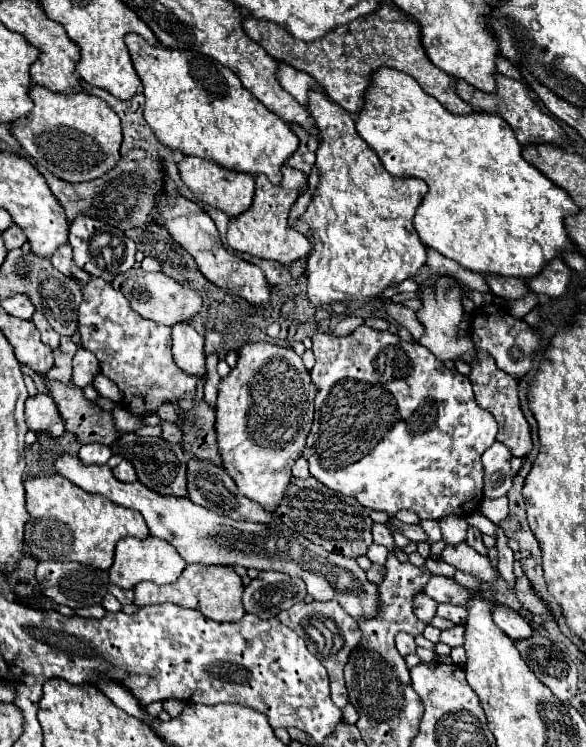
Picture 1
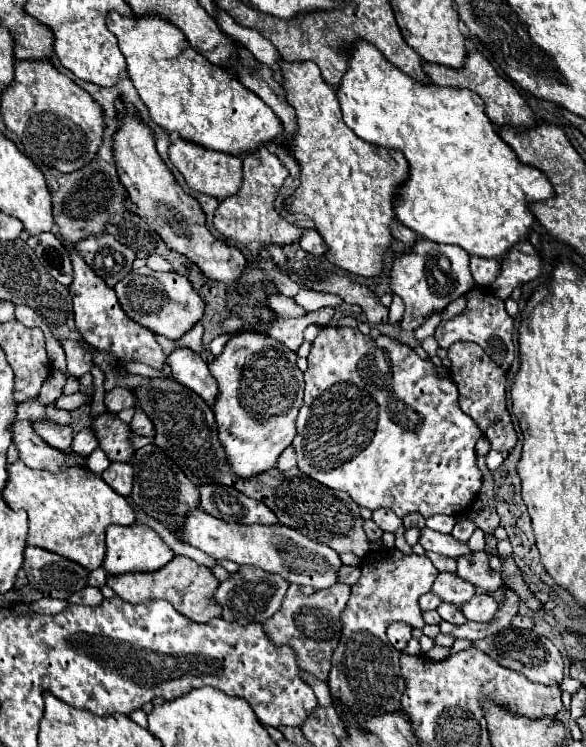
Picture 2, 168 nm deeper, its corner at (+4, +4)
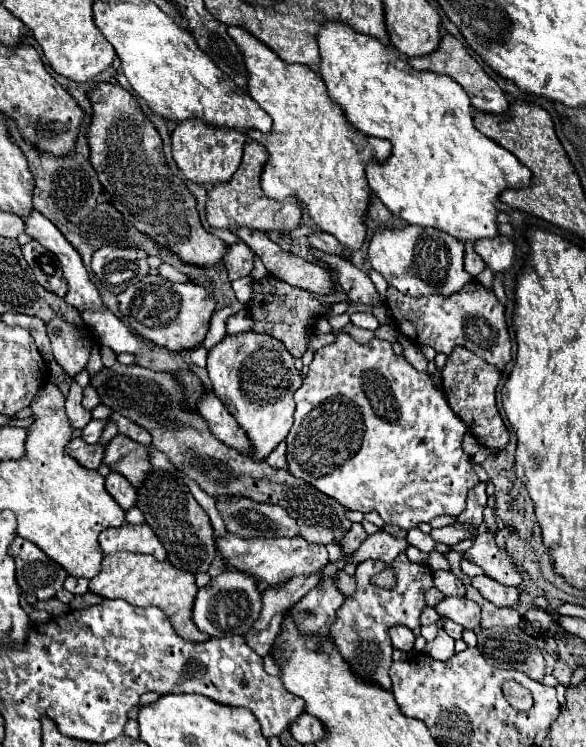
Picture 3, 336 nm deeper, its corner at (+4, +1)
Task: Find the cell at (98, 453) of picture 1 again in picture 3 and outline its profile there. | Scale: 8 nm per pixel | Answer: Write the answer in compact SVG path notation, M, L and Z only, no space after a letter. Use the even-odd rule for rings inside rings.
M92 419L84 429L82 429L82 439L86 443L98 443L100 437L102 437L102 429L104 429L106 421L98 421L98 419Z

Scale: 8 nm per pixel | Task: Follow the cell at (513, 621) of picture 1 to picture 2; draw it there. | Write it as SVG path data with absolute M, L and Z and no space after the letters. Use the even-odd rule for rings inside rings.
M474 594L470 598L470 602L462 604L460 606L460 612L468 618L468 620L474 620L474 622L490 622L494 618L498 610L498 604L494 602L494 598L490 594Z

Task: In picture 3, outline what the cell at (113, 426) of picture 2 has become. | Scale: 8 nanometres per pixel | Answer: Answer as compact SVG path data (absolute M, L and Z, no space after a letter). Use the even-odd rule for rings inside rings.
M120 433L106 445L104 463L112 471L124 475L134 487L138 487L152 469L148 463L148 447Z

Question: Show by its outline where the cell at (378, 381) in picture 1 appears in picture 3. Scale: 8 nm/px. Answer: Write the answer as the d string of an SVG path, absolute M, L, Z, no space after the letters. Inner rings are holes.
M340 331L334 343L314 353L310 371L294 399L294 425L286 437L288 471L334 497L346 509L378 511L384 523L408 531L438 515L458 517L466 507L466 493L480 483L470 455L462 449L462 439L468 433L466 423L452 413L444 391L436 389L432 379L416 371L404 355L396 355L388 341L372 339L360 345Z

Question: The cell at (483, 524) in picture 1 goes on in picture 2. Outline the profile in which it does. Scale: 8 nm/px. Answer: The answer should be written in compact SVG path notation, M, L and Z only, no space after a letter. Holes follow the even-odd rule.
M470 552L466 558L456 560L458 562L456 574L466 582L474 584L476 588L482 588L484 592L492 594L502 586L502 578L500 578L500 572L496 574L494 570L490 570L488 558L490 554L486 552Z

